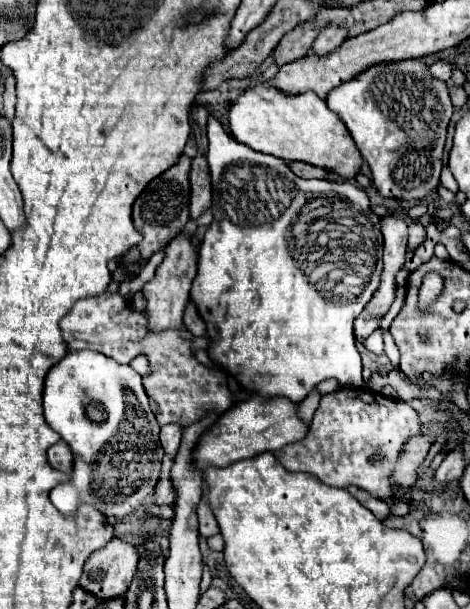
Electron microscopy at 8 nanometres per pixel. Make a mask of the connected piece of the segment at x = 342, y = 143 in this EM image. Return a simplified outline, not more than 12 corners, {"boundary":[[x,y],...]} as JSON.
{"boundary":[[264,82],[230,104],[232,136],[342,180],[360,172],[348,128],[314,92]]}

